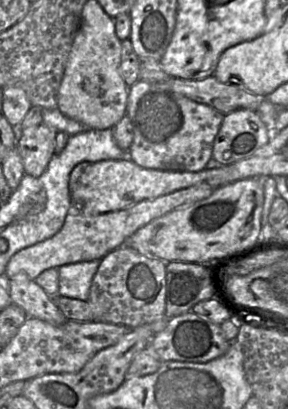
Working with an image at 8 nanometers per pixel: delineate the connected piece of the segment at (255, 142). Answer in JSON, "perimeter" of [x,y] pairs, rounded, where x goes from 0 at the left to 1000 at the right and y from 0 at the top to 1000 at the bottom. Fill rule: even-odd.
{"perimeter":[[[816,269],[778,284],[743,342],[736,384],[771,406],[865,386],[944,330],[889,271]]]}

